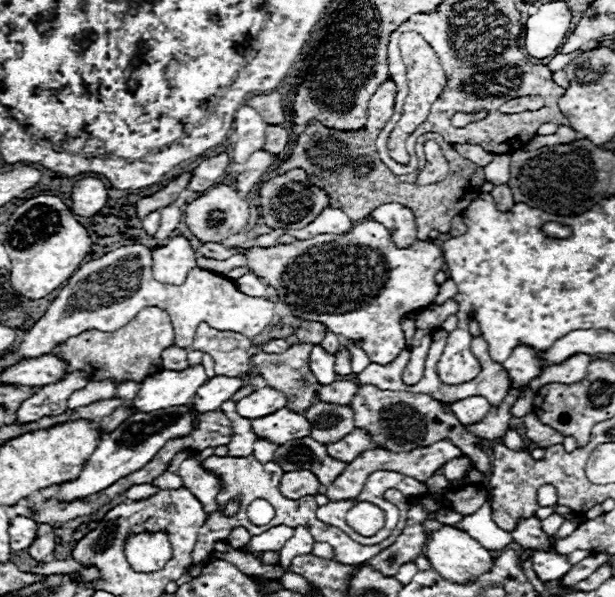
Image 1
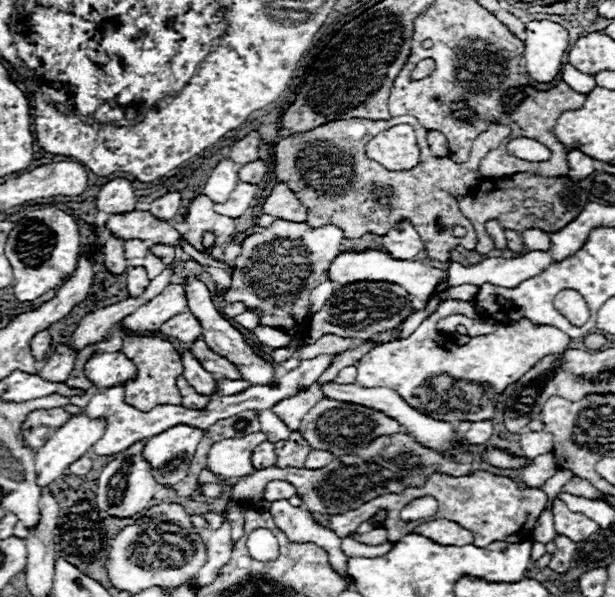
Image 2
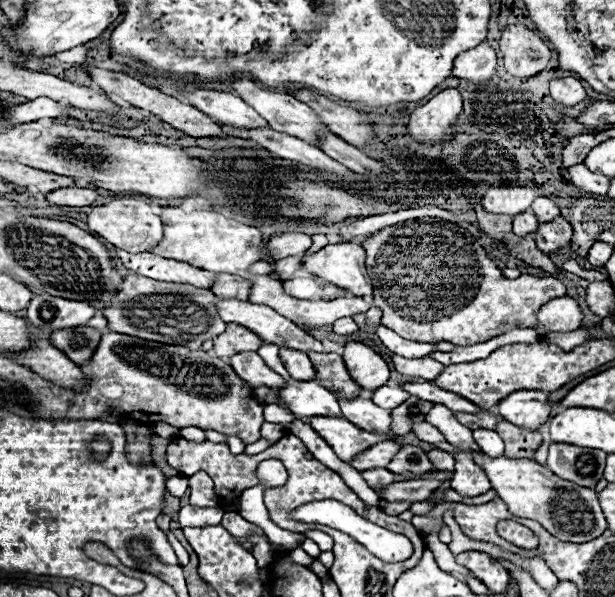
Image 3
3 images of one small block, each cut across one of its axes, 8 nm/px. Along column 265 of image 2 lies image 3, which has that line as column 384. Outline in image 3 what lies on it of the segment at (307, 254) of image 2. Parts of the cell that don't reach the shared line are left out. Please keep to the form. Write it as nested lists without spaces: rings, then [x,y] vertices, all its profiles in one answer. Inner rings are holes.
[[[416,218],[408,224],[388,226],[362,242],[366,250],[366,268],[374,284],[374,306],[382,308],[382,324],[414,342],[452,342],[472,346],[486,342],[514,328],[536,328],[536,312],[542,304],[566,296],[566,286],[556,278],[538,278],[520,274],[514,280],[502,276],[502,270],[474,242],[472,234],[458,224],[440,218]]]

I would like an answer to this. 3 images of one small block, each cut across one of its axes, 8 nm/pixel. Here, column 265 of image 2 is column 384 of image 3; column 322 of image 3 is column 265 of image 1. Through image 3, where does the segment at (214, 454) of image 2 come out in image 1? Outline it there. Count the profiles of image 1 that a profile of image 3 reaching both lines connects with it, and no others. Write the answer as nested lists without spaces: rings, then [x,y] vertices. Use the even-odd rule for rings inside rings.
[[[280,408],[272,416],[252,420],[252,430],[256,438],[266,438],[272,444],[284,444],[292,438],[310,436],[310,422],[288,408]]]

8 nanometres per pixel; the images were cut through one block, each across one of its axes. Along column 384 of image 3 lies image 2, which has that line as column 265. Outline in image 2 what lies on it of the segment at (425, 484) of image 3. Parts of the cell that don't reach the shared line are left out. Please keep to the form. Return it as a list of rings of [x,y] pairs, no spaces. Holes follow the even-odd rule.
[[[272,480],[264,488],[264,500],[268,500],[268,502],[288,500],[294,494],[296,494],[296,488],[290,482],[284,482],[284,480]]]

